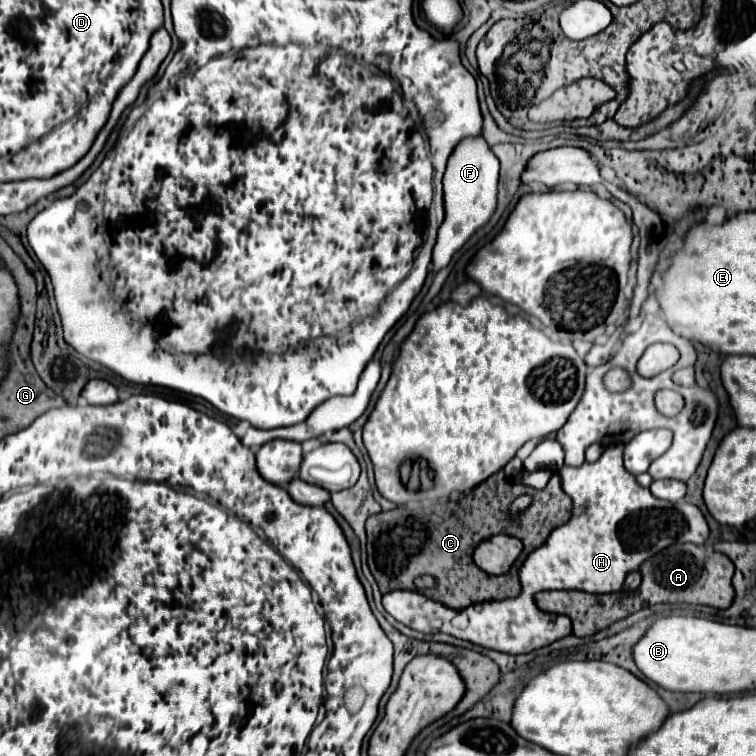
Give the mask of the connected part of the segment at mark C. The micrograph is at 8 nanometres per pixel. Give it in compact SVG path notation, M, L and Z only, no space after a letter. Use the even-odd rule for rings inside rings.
M499 471L491 475L487 481L483 481L479 487L461 495L457 503L453 503L451 513L447 503L447 505L439 505L437 509L397 507L393 511L381 511L371 515L365 523L367 565L383 595L395 589L415 591L413 579L417 575L431 575L435 579L435 587L423 589L421 593L451 609L465 609L481 601L501 601L501 599L515 597L519 593L517 571L525 561L525 557L533 549L537 549L555 527L567 523L569 517L571 517L571 499L565 495L561 487L561 477L557 473L551 477L551 481L543 491L537 491L533 487L525 487L505 479L503 471ZM521 495L529 495L533 501L519 515L511 515L509 507ZM431 523L437 523L437 525L431 525ZM499 533L521 539L523 553L519 555L519 559L515 561L509 573L493 577L473 565L473 549L481 541Z

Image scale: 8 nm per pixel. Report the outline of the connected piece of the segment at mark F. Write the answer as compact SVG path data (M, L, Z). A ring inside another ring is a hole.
M483 137L463 139L455 147L443 177L445 221L439 227L439 237L433 249L433 273L445 269L451 263L453 255L473 237L473 233L491 219L497 207L497 179L499 179L499 159L493 155Z

